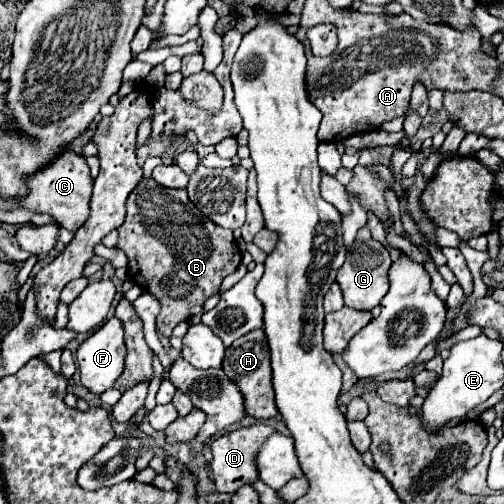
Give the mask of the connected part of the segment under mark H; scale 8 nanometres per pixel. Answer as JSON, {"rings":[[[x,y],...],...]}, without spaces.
{"rings":[[[253,329],[249,335],[243,335],[241,339],[235,339],[225,351],[225,363],[223,371],[227,373],[229,379],[237,381],[241,387],[241,393],[245,395],[245,411],[247,415],[255,419],[269,419],[277,415],[275,407],[275,393],[273,393],[273,377],[271,377],[271,361],[269,361],[269,345],[265,339],[263,329]]]}

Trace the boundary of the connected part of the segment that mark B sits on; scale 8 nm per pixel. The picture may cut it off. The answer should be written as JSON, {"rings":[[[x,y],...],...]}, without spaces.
{"rings":[[[151,177],[141,179],[127,199],[127,217],[119,227],[119,249],[129,257],[129,279],[157,295],[161,313],[157,331],[171,337],[171,329],[203,313],[203,303],[219,293],[221,281],[241,263],[233,231],[215,225],[187,197],[187,189],[169,189]]]}

